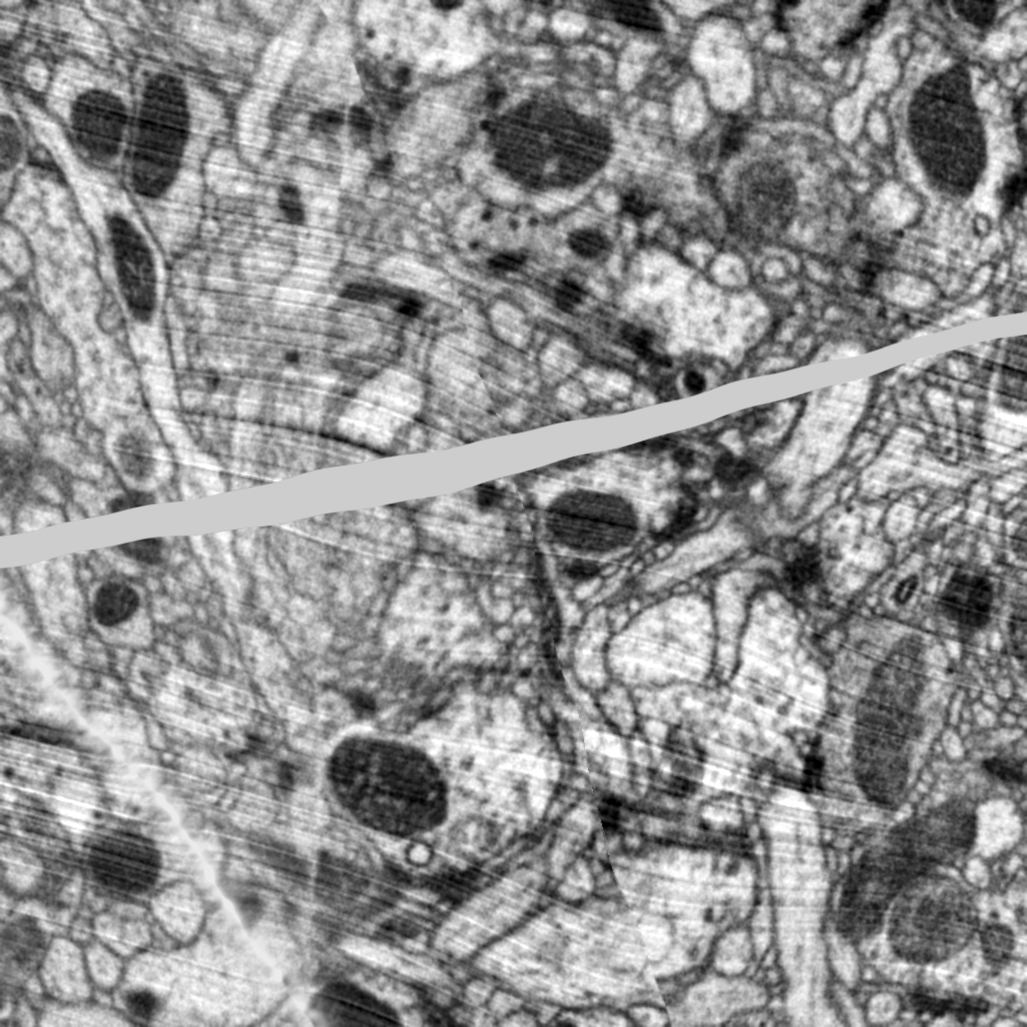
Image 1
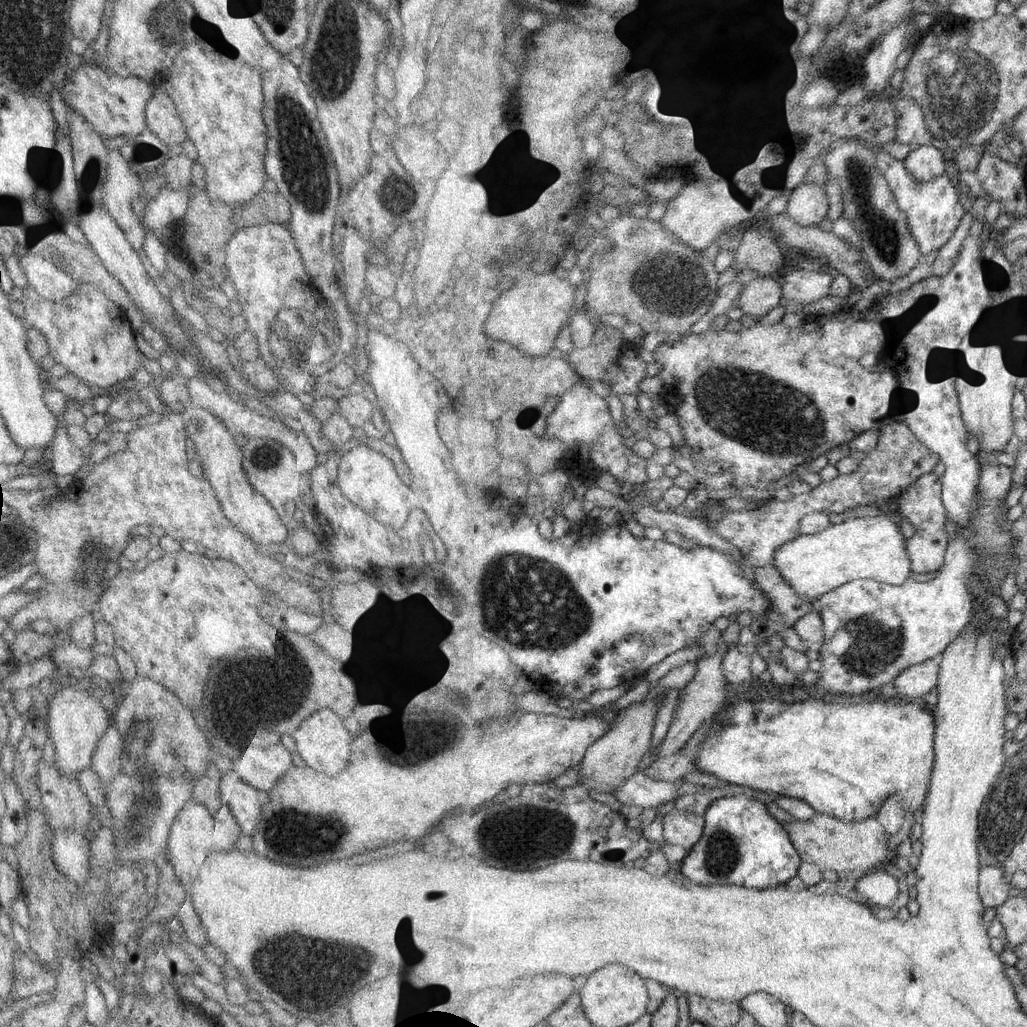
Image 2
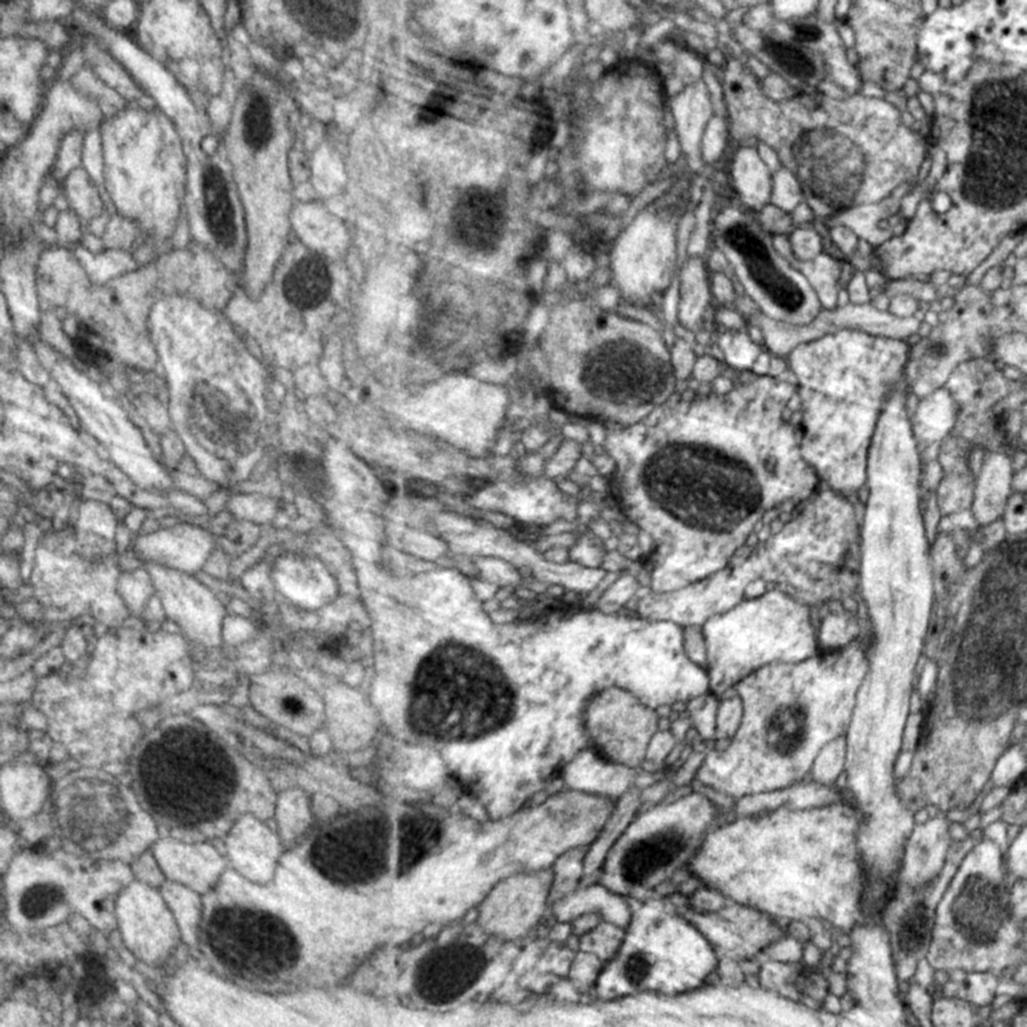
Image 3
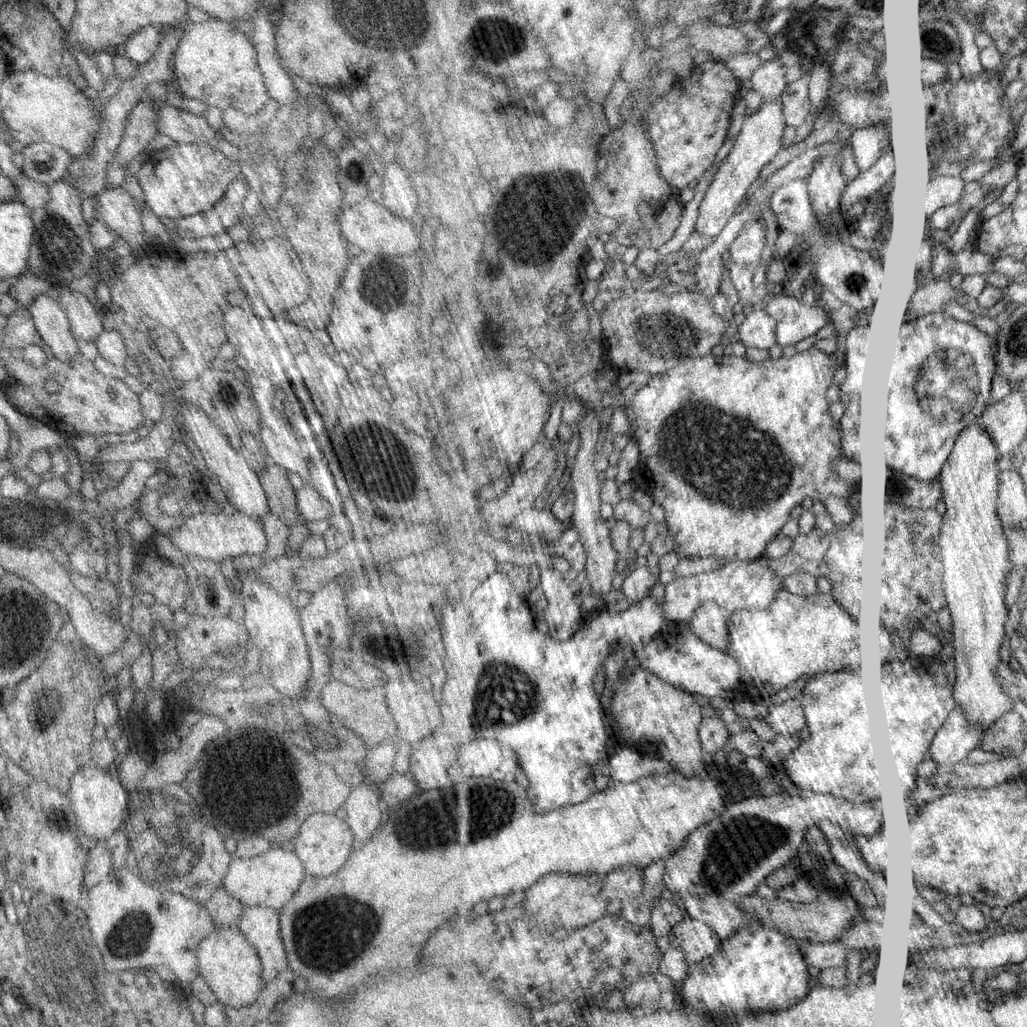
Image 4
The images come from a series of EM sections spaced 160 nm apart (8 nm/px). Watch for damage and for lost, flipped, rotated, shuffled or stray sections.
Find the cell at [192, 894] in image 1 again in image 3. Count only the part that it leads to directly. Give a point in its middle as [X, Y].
[252, 848]

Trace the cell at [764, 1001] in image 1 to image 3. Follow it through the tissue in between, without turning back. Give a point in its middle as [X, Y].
[739, 932]

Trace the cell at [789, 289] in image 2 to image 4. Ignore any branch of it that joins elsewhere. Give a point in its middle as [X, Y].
[797, 322]

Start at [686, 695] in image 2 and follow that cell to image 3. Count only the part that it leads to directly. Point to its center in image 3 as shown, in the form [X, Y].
[569, 867]

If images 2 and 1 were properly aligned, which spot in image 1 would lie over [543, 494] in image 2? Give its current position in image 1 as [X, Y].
[391, 677]

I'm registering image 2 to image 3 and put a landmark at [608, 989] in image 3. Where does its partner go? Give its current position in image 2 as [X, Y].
[690, 882]

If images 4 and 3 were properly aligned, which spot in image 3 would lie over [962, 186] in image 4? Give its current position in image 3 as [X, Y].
[850, 215]

